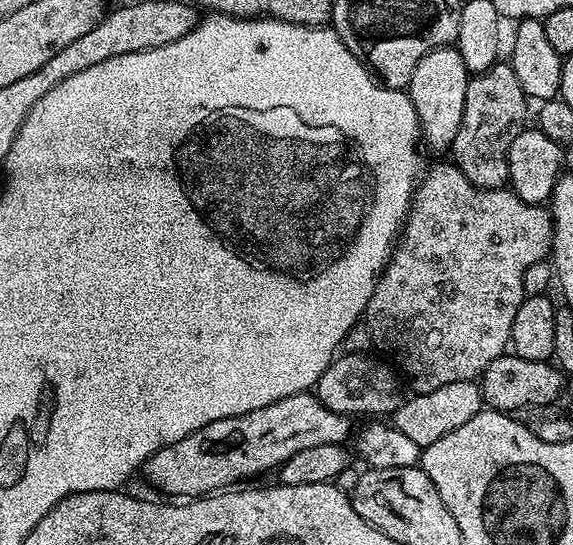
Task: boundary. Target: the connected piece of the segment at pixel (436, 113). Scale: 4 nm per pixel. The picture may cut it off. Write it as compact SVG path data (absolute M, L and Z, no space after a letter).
M444 47L426 53L417 63L411 76L409 96L415 114L419 120L419 132L422 144L428 145L433 152L450 150L453 139L457 135L457 127L461 127L461 115L465 111L465 91L469 74L465 67L465 59L461 59L458 48Z

